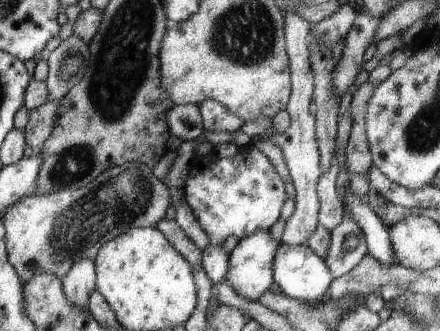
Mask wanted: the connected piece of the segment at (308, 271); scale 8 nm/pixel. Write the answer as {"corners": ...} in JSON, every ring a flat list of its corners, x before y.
{"corners":[[280,243,273,266,274,282,281,288,280,293,303,302,312,303,329,295,335,278,325,260,311,247,305,245,288,245]]}

